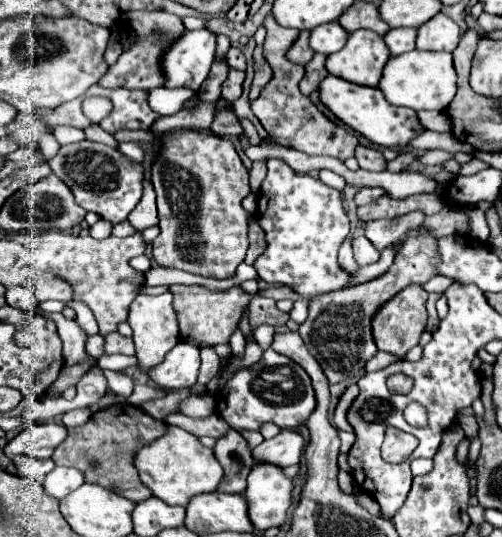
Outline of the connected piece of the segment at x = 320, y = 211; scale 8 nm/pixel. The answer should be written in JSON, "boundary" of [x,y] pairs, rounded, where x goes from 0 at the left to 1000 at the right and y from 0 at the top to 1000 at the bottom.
{"boundary":[[[542,294],[542,298],[534,298],[534,328],[530,328],[518,358],[510,361],[510,369],[514,369],[514,391],[506,402],[510,402],[514,417],[522,421],[522,428],[530,432],[534,458],[530,458],[526,473],[518,480],[510,480],[506,499],[526,525],[578,533],[598,555],[606,555],[606,559],[588,562],[578,579],[578,592],[590,596],[594,603],[602,603],[614,588],[614,562],[622,555],[693,536],[693,521],[701,514],[701,510],[689,510],[673,495],[673,462],[677,462],[681,447],[697,436],[697,410],[685,391],[681,361],[673,354],[649,346],[641,335],[629,335],[614,324],[590,324],[558,294]]]}

